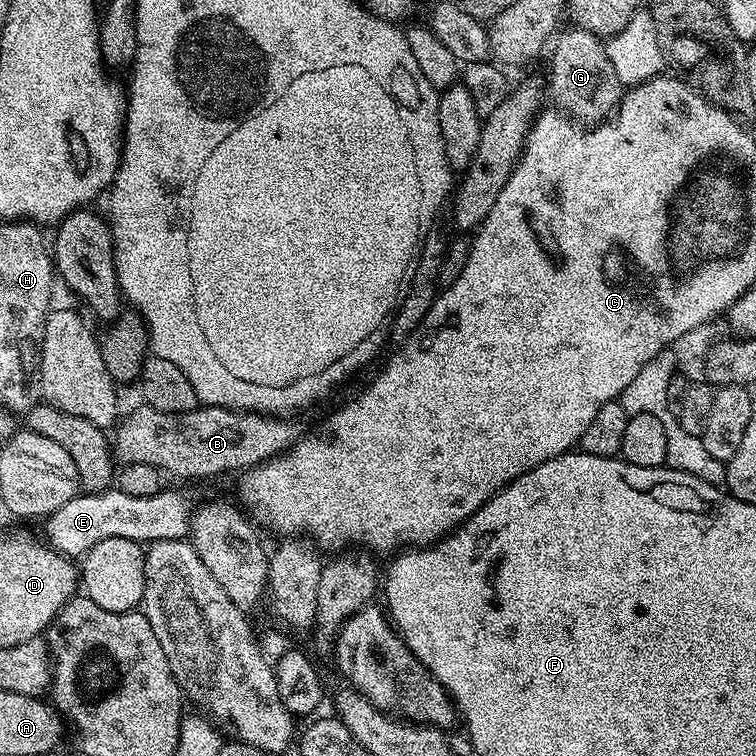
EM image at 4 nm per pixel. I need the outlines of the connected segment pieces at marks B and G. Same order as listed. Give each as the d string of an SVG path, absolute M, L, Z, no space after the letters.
M143 404L140 408L133 412L127 413L119 421L118 427L114 432L114 460L117 465L125 464L153 464L155 468L160 469L161 473L172 476L181 476L184 480L208 480L211 476L220 476L223 472L236 472L235 474L243 473L245 470L255 468L258 464L263 464L270 456L275 456L284 451L286 448L291 448L302 435L302 429L295 424L295 419L285 418L280 414L261 414L259 412L235 412L229 408L210 408L207 406L197 406L194 410L183 412L182 414L166 414L162 410L154 410L149 404Z
M568 26L565 32L555 33L551 48L552 73L548 76L548 84L546 80L546 88L550 100L556 103L553 105L584 126L595 126L609 119L626 88L618 74L614 74L614 66L610 66L605 41L584 28Z

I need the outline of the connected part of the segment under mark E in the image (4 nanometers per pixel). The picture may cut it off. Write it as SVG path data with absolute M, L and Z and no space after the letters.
M115 490L84 492L66 506L58 506L43 521L42 536L57 552L69 558L83 558L98 542L106 538L130 538L141 546L153 540L182 540L189 535L194 503L184 492L161 490L150 498L134 498L134 494L122 494Z

